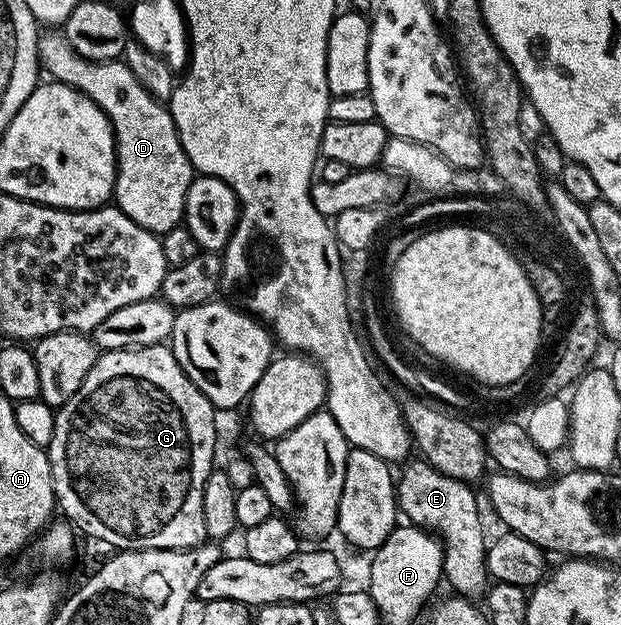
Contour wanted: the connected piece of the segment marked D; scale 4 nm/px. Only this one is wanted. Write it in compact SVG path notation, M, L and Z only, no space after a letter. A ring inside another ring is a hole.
M43 34L38 41L38 58L51 80L67 83L84 93L102 112L114 130L114 148L118 158L118 172L114 178L113 202L136 225L156 236L167 235L184 219L184 205L188 185L196 177L194 166L188 161L180 145L178 130L169 106L156 100L128 69L124 61L93 63L76 53L68 45L65 34Z

